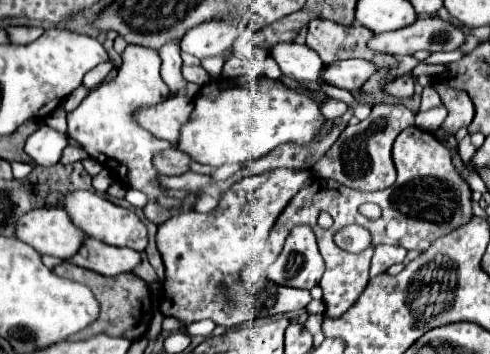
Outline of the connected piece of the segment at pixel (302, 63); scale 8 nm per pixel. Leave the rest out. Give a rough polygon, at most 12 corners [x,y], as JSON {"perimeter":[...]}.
{"perimeter":[[295,41],[267,53],[291,79],[321,81],[323,61]]}

